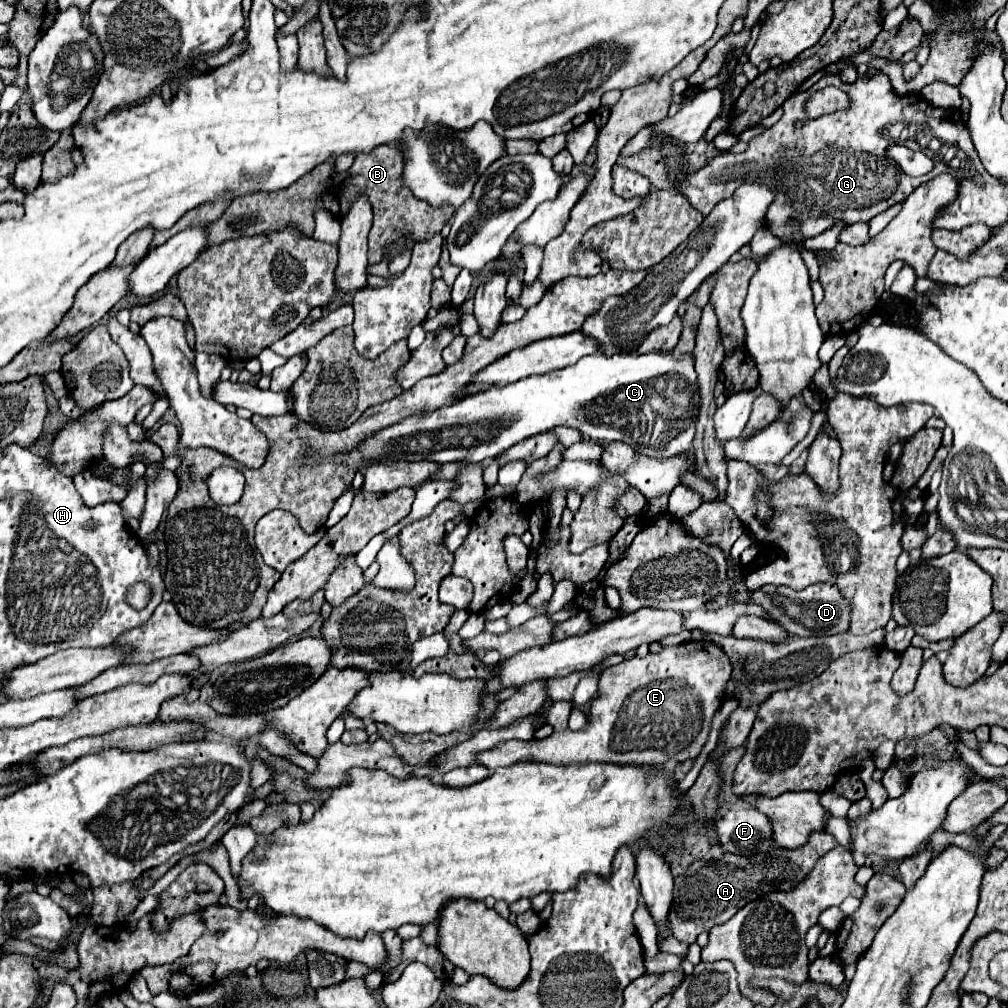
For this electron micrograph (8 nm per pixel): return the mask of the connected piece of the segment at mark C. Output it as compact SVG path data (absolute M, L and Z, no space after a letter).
M599 351L559 371L551 371L547 375L531 375L503 387L489 387L487 391L479 391L479 395L469 395L461 401L455 401L449 407L439 407L431 413L401 419L399 423L395 423L395 427L385 427L383 431L375 431L375 435L363 439L363 443L359 443L355 451L343 453L341 463L347 463L347 467L355 467L355 471L359 473L371 467L371 463L379 463L383 459L481 463L485 459L497 457L511 445L531 435L549 431L557 425L573 427L595 441L625 441L635 449L635 453L657 459L687 453L691 451L699 413L699 383L693 361L693 353L683 353L681 357L675 357L673 351L651 351L645 355L639 355L635 351L603 355L603 351Z

